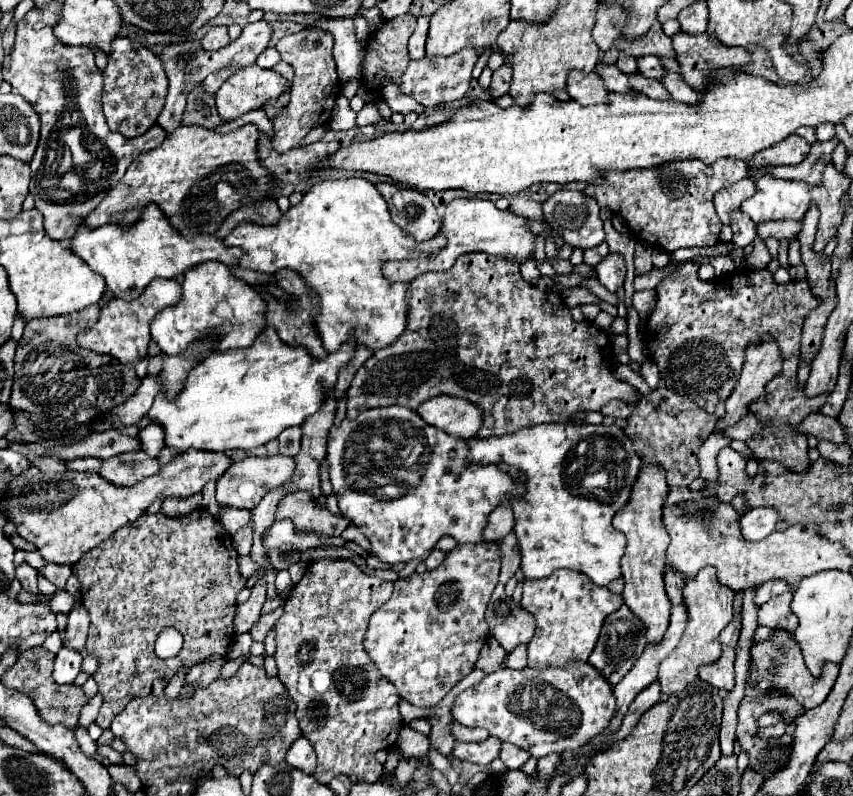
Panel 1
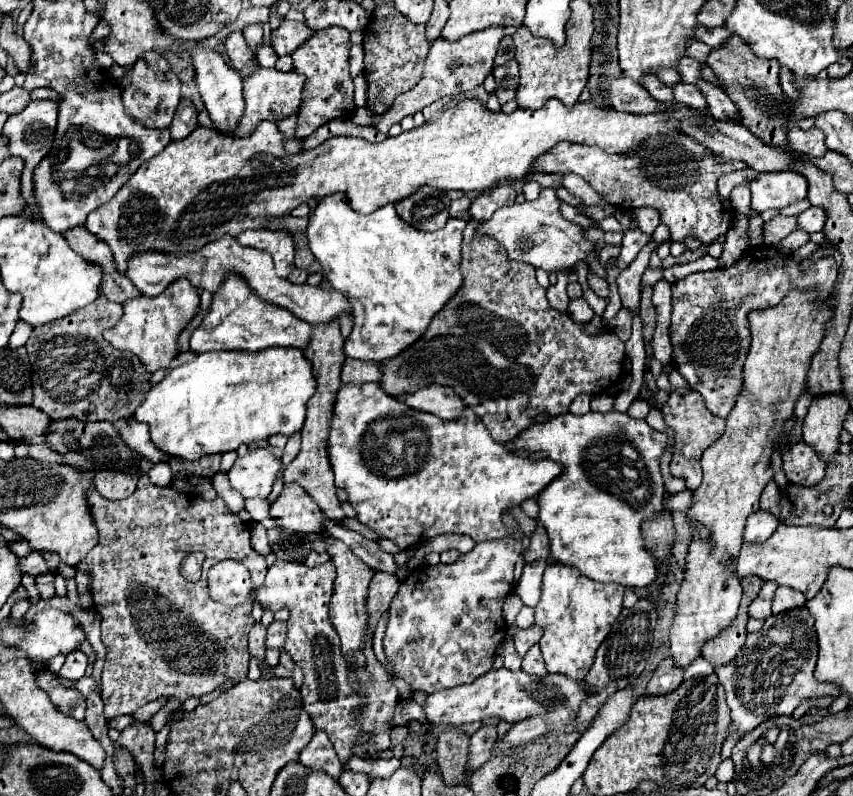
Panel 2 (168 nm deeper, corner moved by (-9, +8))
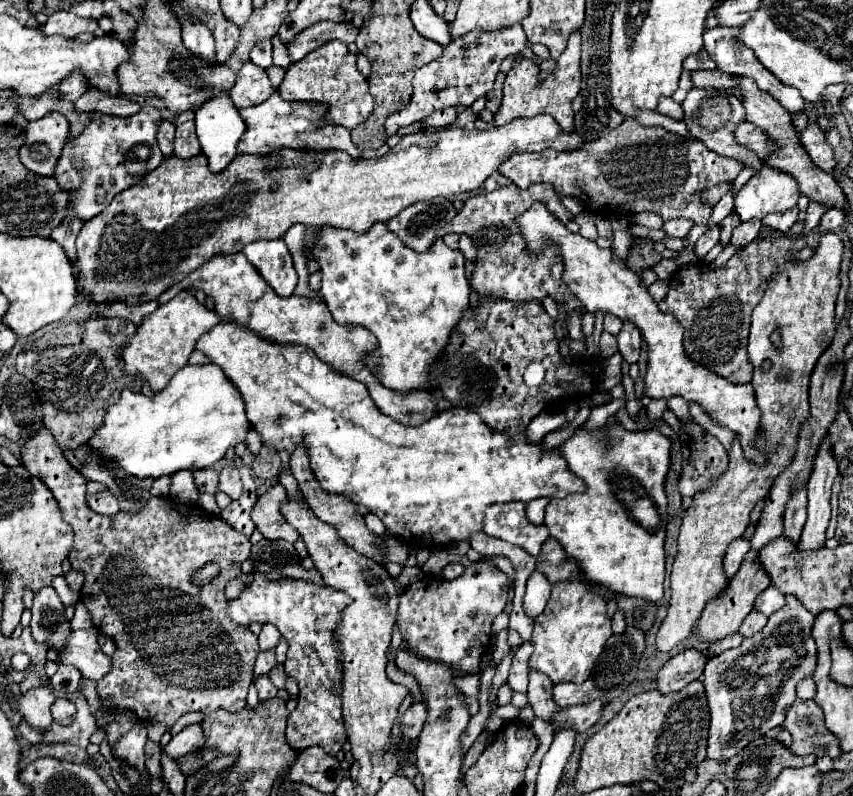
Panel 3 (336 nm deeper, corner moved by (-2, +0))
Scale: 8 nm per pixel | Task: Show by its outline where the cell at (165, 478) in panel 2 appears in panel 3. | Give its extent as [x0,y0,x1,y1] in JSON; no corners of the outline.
[150,476,170,496]

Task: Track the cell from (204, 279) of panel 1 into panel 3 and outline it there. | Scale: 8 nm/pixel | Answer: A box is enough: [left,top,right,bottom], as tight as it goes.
[196,316,586,548]

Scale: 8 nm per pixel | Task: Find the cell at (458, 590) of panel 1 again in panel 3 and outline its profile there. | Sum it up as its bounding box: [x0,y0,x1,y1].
[396,558,510,676]

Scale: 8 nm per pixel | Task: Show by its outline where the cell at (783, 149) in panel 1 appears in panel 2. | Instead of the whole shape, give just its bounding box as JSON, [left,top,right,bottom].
[789,128,827,158]

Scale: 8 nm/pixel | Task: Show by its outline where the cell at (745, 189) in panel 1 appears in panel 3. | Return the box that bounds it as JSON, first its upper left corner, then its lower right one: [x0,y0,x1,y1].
[702,182,732,206]

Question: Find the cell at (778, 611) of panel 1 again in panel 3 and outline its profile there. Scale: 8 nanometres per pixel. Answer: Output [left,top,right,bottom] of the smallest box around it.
[754,588,786,616]

